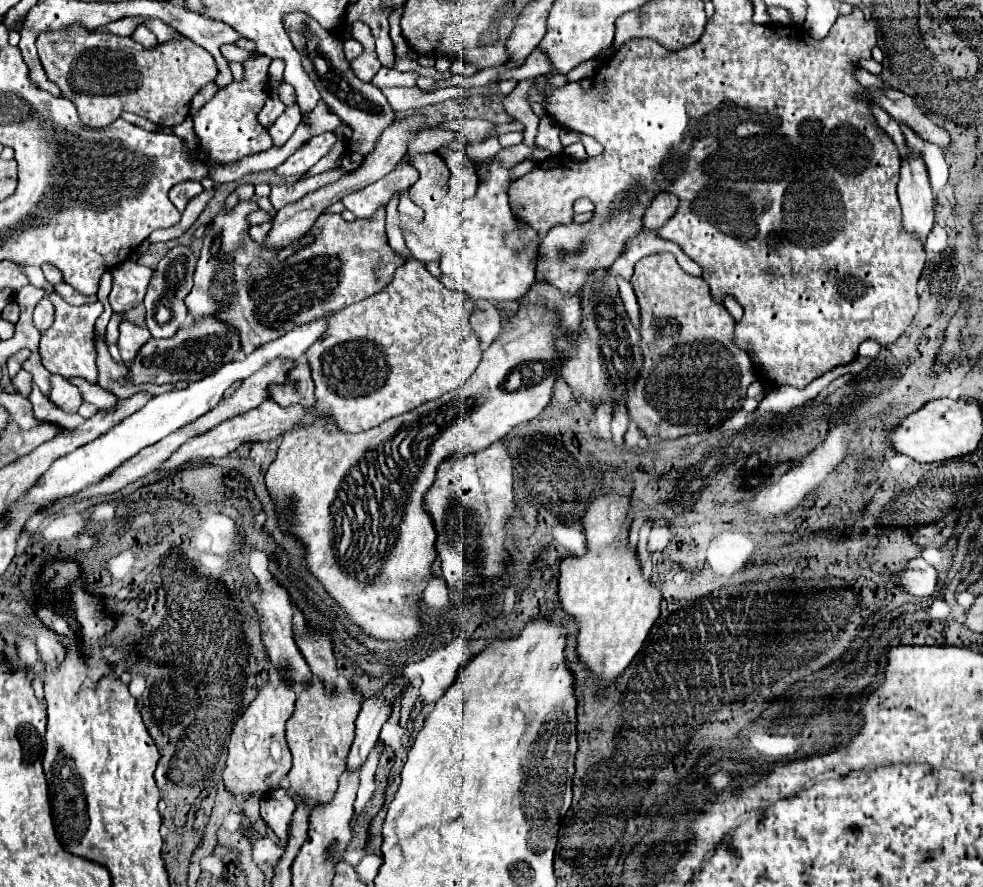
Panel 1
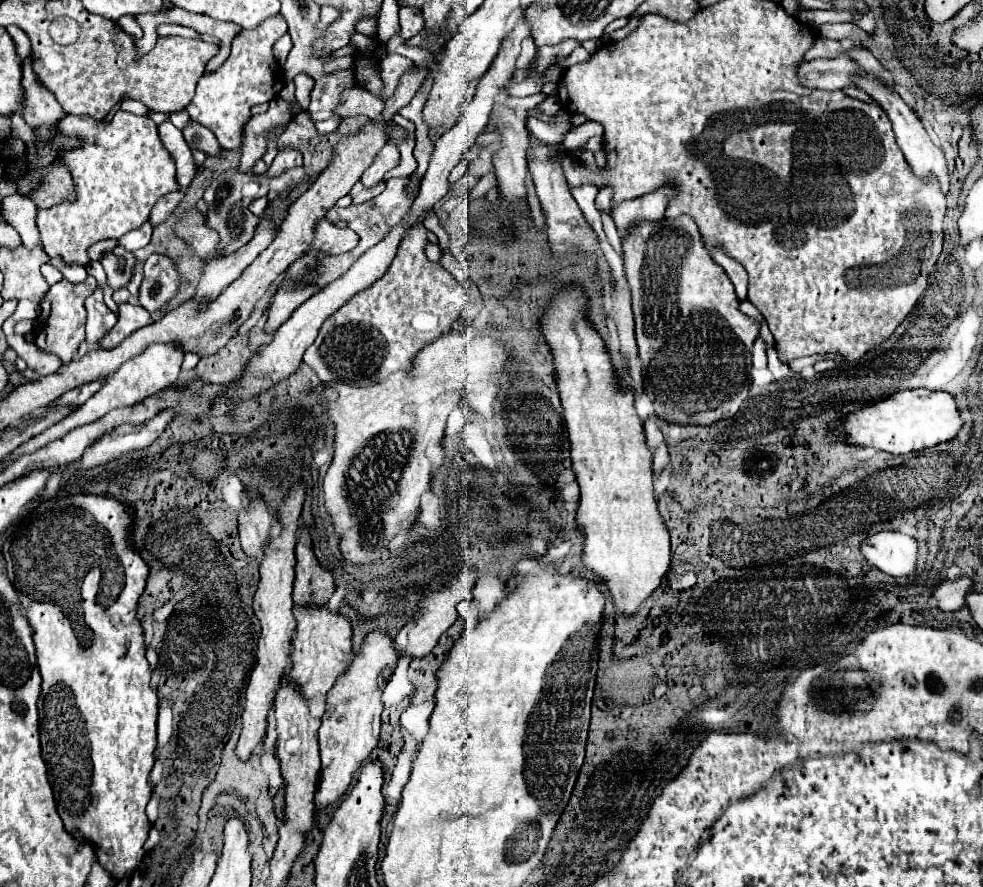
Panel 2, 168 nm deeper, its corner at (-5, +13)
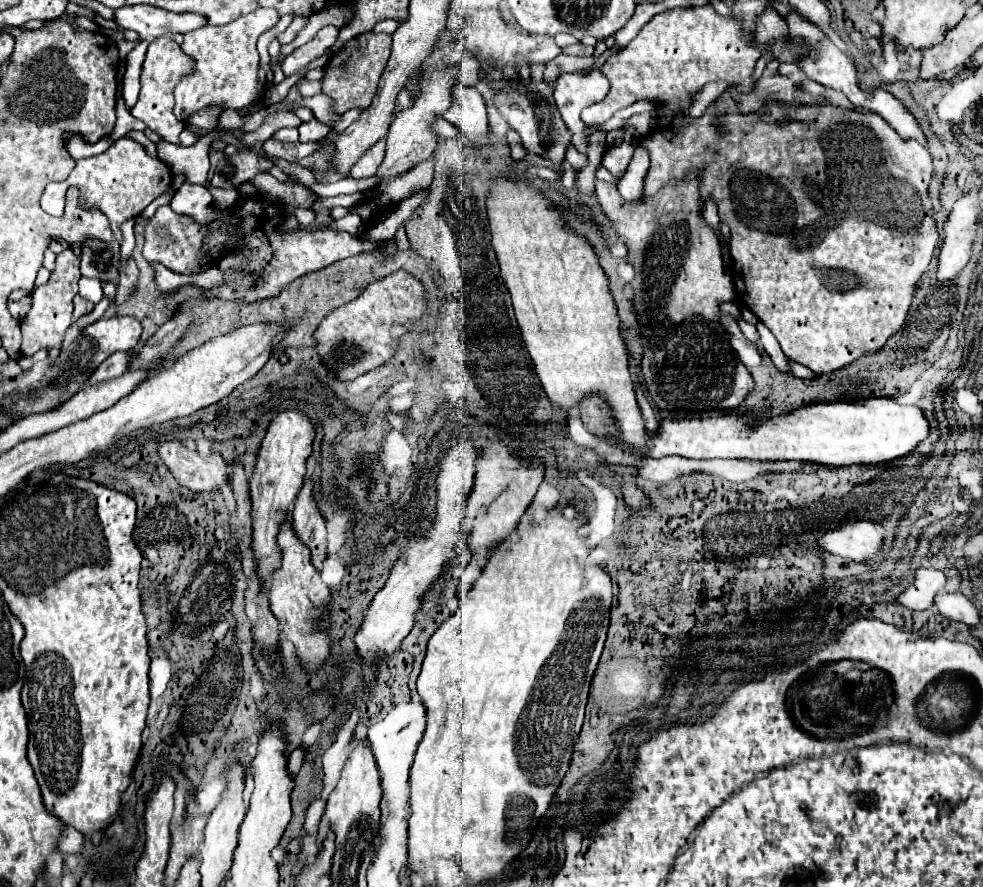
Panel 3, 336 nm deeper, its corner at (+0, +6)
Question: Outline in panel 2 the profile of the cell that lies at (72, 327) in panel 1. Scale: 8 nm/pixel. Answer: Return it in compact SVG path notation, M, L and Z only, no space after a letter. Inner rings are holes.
M89 275L83 283L69 283L67 279L55 283L49 287L45 297L39 303L41 313L47 315L39 321L35 327L35 345L45 351L57 355L63 363L69 363L73 359L73 353L77 351L79 343L85 339L85 299L95 291L95 279Z

